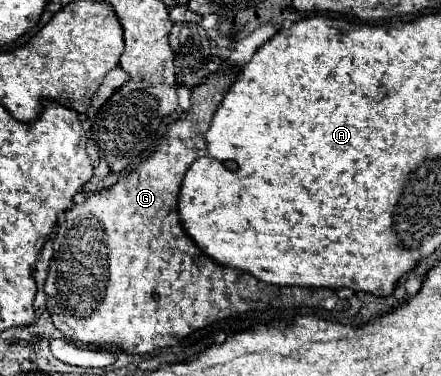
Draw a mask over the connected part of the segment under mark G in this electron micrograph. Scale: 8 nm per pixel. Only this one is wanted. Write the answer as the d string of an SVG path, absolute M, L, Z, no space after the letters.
M221 63L221 69L217 73L211 73L205 83L197 85L193 89L193 95L191 95L191 109L185 113L183 119L177 119L173 123L167 125L167 133L165 137L161 139L159 147L155 149L155 153L151 153L147 159L141 161L141 165L137 169L133 169L129 175L123 175L115 185L111 187L103 187L99 191L95 191L93 195L87 195L83 203L79 205L73 205L69 211L65 211L65 219L59 223L57 227L57 233L55 233L55 239L53 239L53 259L51 259L51 265L49 265L49 275L47 275L47 281L45 281L45 295L47 295L47 311L51 313L51 319L53 319L53 325L65 335L65 339L73 341L73 343L95 343L95 345L119 345L123 347L127 353L151 353L159 347L171 347L178 344L187 337L189 333L197 331L197 329L203 329L205 325L209 323L215 323L219 319L227 319L231 315L237 315L237 313L243 313L243 311L251 311L251 309L267 309L267 307L289 307L291 305L291 297L293 297L293 305L299 305L299 307L323 307L323 309L341 309L341 299L335 295L333 289L311 289L311 287L277 287L277 285L269 285L269 283L263 283L259 279L255 279L253 275L245 273L245 271L237 271L237 269L231 269L231 267L223 267L219 263L215 263L211 257L207 257L197 245L195 241L189 241L189 235L185 233L181 221L179 221L179 209L177 209L177 203L179 203L179 187L181 187L181 181L183 181L183 175L187 173L187 169L191 167L191 163L195 159L199 159L207 147L205 147L205 133L209 129L209 123L213 119L213 113L217 111L219 103L223 101L223 97L227 95L229 87L233 85L235 77L239 73L239 67L233 67L229 63Z

